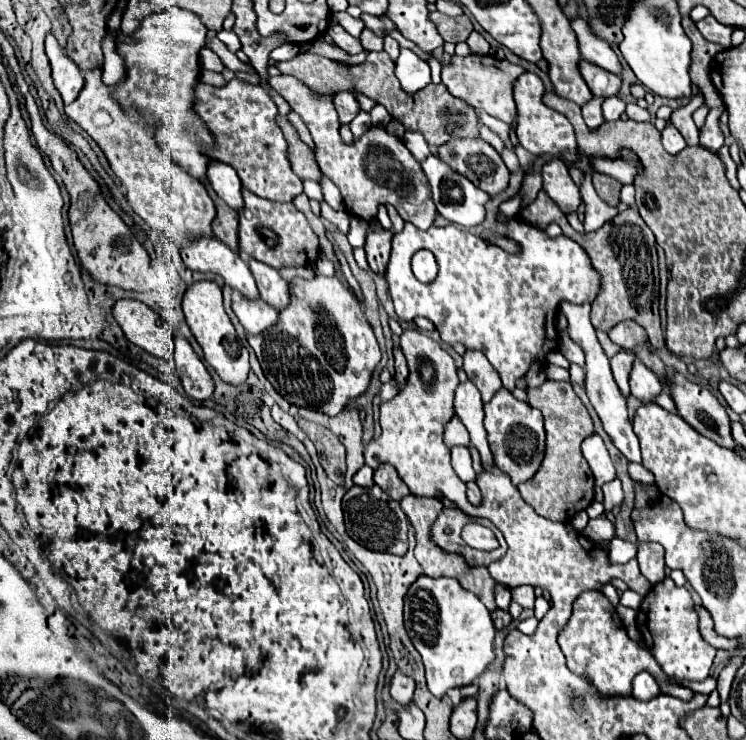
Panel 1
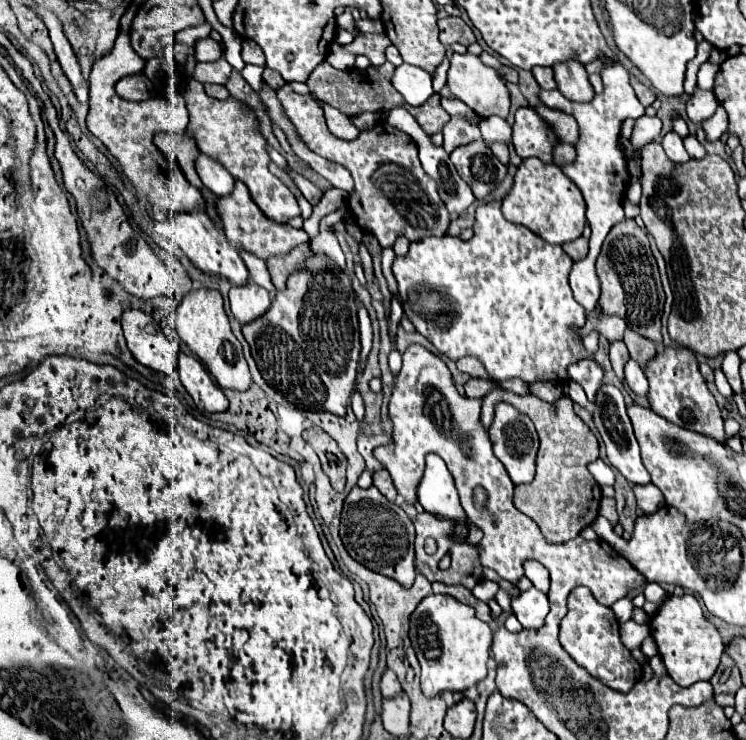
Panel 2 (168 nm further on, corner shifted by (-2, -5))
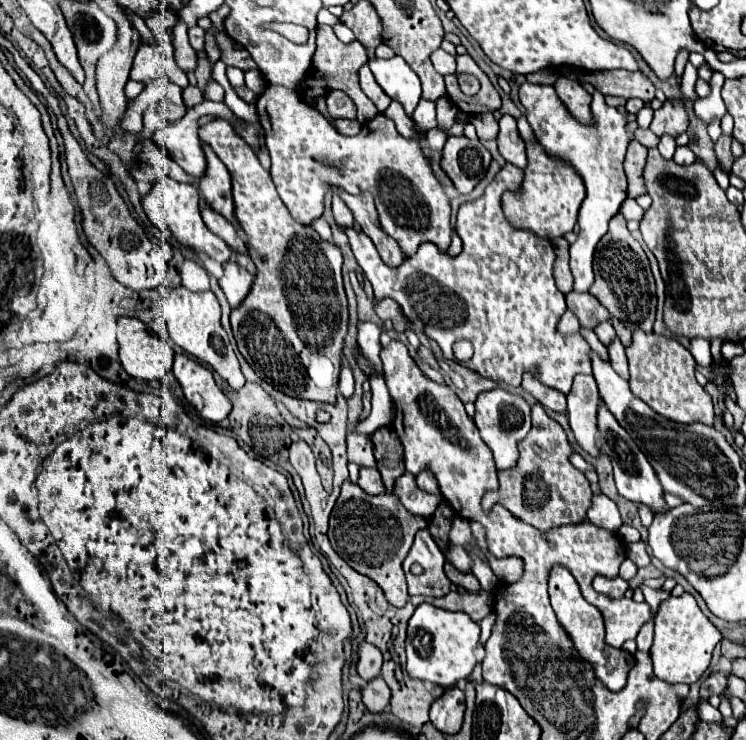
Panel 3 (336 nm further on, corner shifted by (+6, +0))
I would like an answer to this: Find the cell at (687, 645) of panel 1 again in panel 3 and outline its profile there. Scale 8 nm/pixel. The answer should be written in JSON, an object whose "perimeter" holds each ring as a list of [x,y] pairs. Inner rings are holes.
{"perimeter":[[[684,594],[680,598],[674,598],[674,596],[668,598],[666,602],[662,602],[662,606],[658,610],[654,644],[650,648],[654,674],[660,680],[670,682],[670,684],[674,684],[674,682],[684,682],[684,684],[696,682],[704,674],[704,670],[708,668],[712,650],[720,640],[722,640],[722,634],[702,614],[694,596]]]}

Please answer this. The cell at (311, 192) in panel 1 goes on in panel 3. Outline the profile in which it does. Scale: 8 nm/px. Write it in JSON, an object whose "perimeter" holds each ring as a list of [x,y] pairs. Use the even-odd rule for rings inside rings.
{"perimeter":[[[206,100],[206,102],[198,104],[196,108],[188,110],[182,120],[178,120],[154,134],[154,140],[162,146],[162,150],[168,154],[168,158],[172,158],[180,168],[184,168],[184,172],[188,172],[190,176],[196,176],[196,178],[200,178],[206,168],[204,152],[202,152],[200,140],[198,140],[198,118],[202,118],[206,114],[224,118],[238,127],[242,127],[244,123],[224,104]]]}

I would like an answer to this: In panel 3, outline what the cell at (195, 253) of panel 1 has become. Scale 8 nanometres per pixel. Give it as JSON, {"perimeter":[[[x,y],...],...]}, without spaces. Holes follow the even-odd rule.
{"perimeter":[[[160,178],[154,188],[142,198],[142,206],[144,206],[144,212],[146,216],[152,220],[152,222],[166,222],[166,226],[170,228],[172,236],[182,244],[182,246],[188,246],[196,252],[204,252],[208,254],[210,258],[214,258],[216,262],[224,264],[228,262],[230,258],[230,246],[220,238],[216,236],[214,232],[210,232],[206,228],[206,224],[202,222],[202,216],[200,216],[200,206],[198,206],[198,188],[194,184],[180,184],[172,178]]]}

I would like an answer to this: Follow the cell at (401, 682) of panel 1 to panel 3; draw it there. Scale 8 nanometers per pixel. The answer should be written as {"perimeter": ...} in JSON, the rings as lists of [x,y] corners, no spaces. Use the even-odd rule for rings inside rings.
{"perimeter":[[[362,642],[358,648],[358,662],[356,672],[364,680],[372,680],[372,676],[378,676],[382,668],[382,652],[374,644]]]}

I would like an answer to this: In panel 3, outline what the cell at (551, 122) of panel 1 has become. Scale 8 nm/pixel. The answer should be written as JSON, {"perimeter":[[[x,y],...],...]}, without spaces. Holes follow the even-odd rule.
{"perimeter":[[[504,114],[500,120],[500,132],[498,132],[498,152],[502,154],[502,158],[518,168],[526,166],[526,150],[524,150],[524,140],[518,134],[516,128],[516,120],[508,114]]]}

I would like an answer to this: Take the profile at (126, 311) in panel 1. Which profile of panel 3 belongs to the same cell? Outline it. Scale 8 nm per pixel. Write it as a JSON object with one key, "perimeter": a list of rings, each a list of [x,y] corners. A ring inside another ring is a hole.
{"perimeter":[[[118,318],[120,362],[136,380],[162,380],[172,370],[172,348],[138,318]]]}

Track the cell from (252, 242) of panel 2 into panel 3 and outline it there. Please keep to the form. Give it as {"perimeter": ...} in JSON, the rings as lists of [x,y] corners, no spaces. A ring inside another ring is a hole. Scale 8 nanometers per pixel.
{"perimeter":[[[202,142],[202,150],[206,156],[206,172],[198,182],[200,194],[206,198],[206,202],[218,212],[222,214],[226,220],[230,220],[236,228],[236,218],[232,214],[232,184],[230,184],[230,176],[228,170],[224,168],[224,164],[220,162],[220,158],[212,152],[212,148],[208,144]]]}

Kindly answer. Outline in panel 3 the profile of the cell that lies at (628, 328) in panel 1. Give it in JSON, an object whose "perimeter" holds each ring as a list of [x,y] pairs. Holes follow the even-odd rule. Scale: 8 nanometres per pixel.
{"perimeter":[[[572,290],[566,294],[566,304],[568,304],[568,310],[574,312],[580,320],[582,326],[586,328],[594,328],[596,324],[608,320],[608,310],[588,292],[578,292],[578,290]]]}

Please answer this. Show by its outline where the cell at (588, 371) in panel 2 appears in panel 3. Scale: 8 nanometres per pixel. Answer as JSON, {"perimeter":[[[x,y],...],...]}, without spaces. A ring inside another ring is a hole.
{"perimeter":[[[586,374],[576,376],[572,384],[572,392],[566,398],[568,398],[568,422],[572,428],[574,440],[586,454],[590,454],[592,458],[598,458],[600,432],[596,424],[596,414],[598,414],[600,394],[596,388],[596,380],[592,380],[592,376],[586,376]]]}

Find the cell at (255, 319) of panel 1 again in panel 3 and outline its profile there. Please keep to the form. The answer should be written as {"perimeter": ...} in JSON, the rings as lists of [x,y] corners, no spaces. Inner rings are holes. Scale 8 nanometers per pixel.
{"perimeter":[[[230,258],[224,264],[224,276],[220,278],[220,288],[226,294],[232,308],[236,308],[236,304],[240,304],[240,300],[244,300],[244,296],[248,296],[252,280],[254,280],[254,276],[248,274],[242,266],[238,266],[238,262],[234,258]]]}

